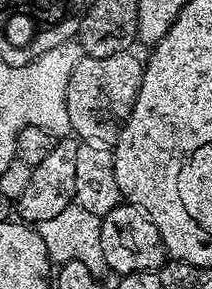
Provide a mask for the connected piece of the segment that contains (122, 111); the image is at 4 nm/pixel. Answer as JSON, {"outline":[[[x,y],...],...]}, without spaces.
{"outline":[[[133,53],[111,57],[83,57],[67,81],[67,117],[71,117],[71,131],[78,140],[98,145],[117,142],[122,125],[127,121],[139,93],[142,60]]]}

